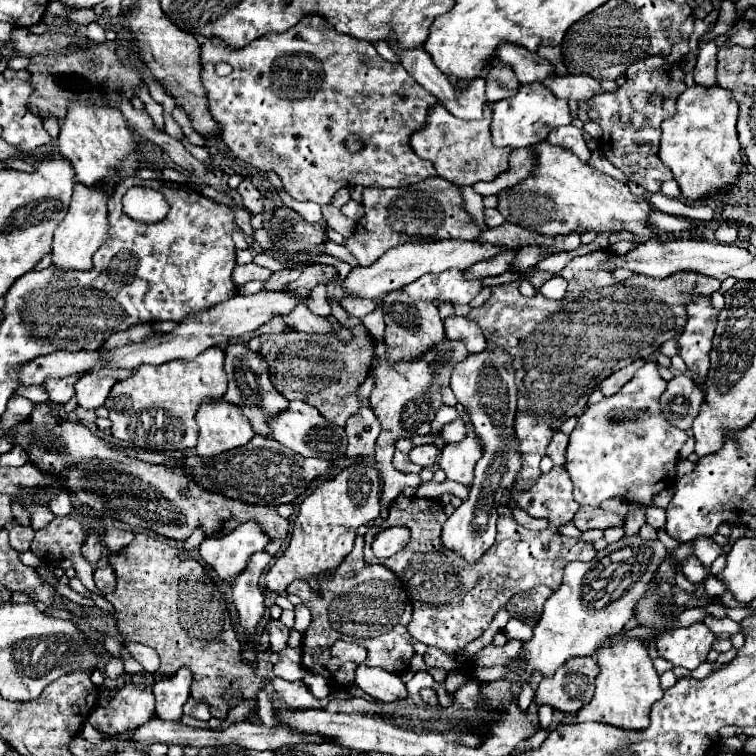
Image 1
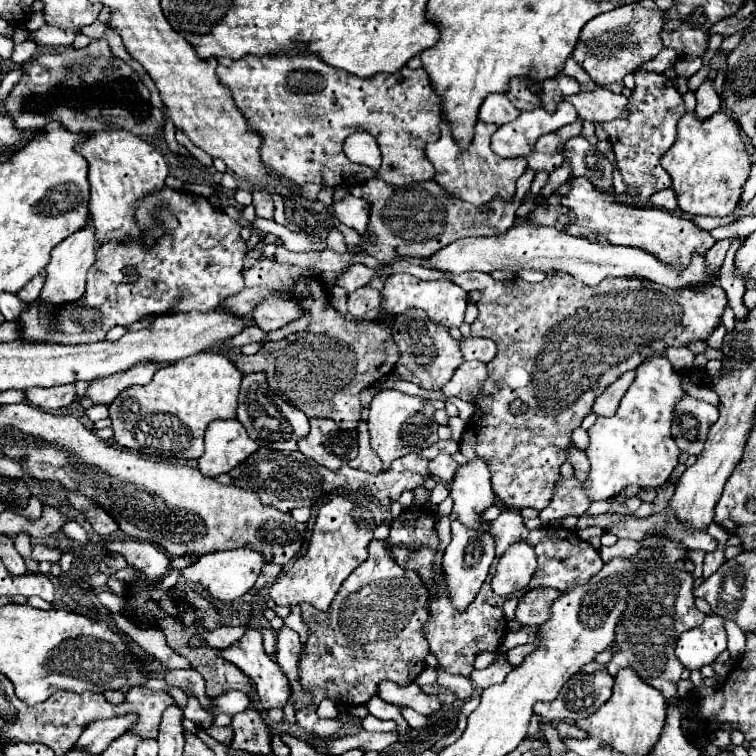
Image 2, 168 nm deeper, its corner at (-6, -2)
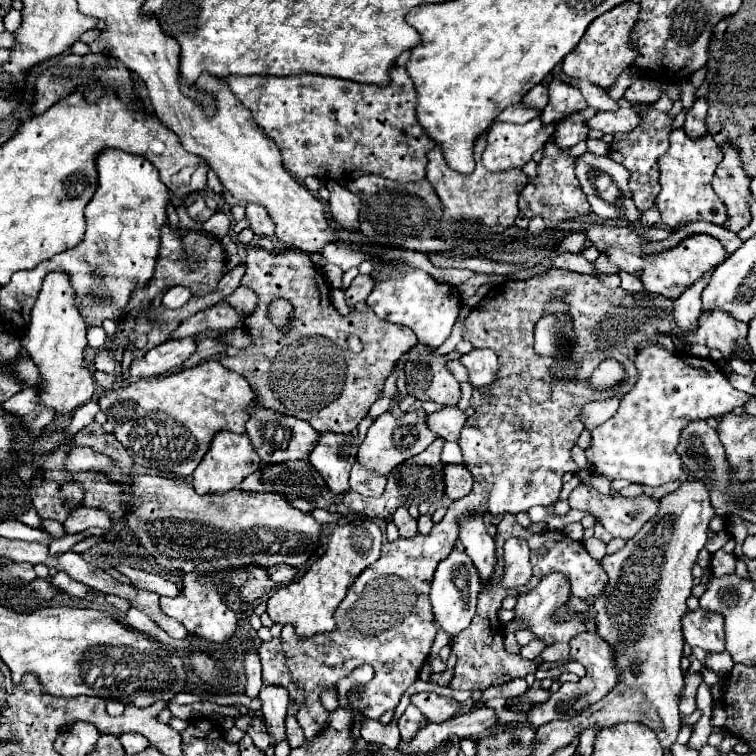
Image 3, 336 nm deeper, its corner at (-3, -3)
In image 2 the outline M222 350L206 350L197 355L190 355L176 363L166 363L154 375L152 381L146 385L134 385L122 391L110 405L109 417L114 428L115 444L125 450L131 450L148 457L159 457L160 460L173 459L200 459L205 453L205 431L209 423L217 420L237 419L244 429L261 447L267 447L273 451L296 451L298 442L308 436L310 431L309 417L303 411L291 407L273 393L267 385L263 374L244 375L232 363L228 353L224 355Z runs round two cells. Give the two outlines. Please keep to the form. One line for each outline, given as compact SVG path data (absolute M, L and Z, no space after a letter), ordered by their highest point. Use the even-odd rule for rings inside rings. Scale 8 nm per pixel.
M206 350L203 353L197 355L190 355L190 357L185 357L185 359L181 359L181 361L177 361L176 363L166 363L166 366L161 367L159 371L154 375L152 381L147 383L146 385L134 385L132 387L128 387L128 389L122 391L110 405L107 405L109 409L109 417L112 420L112 428L114 428L114 438L115 444L120 446L121 448L125 448L125 450L131 450L133 452L137 452L142 455L146 455L148 457L159 457L160 460L170 461L173 459L200 459L202 455L205 453L205 431L209 427L209 423L217 420L228 420L228 419L237 419L237 407L239 404L239 394L241 391L242 378L244 378L244 374L238 370L237 367L232 363L231 358L229 358L228 353L225 352L224 355L221 352L222 350Z
M258 373L244 375L242 378L237 420L259 448L267 447L273 451L298 450L298 442L306 438L310 431L309 417L273 393L267 385L265 375Z

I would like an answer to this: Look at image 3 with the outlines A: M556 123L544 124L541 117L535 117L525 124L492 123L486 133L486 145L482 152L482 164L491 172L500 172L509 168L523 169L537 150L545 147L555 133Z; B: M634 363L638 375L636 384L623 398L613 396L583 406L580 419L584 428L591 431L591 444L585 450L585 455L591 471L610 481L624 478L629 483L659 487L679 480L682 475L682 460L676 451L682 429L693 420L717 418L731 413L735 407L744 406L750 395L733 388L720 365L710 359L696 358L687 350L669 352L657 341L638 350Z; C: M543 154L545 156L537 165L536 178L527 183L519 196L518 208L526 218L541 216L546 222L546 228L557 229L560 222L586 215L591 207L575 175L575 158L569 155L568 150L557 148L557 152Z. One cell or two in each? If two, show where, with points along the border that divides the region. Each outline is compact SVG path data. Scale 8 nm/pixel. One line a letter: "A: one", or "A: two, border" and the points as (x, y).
A: one
B: two, border (620, 398), (614, 413), (590, 430)
C: one

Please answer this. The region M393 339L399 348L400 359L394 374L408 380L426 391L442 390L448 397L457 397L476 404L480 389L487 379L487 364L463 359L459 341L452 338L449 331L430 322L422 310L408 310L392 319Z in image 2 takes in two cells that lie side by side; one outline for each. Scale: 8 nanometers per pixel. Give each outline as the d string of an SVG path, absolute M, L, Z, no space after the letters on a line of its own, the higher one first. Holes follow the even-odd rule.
M408 310L392 319L393 339L399 348L400 359L395 365L394 374L408 380L426 391L445 388L454 372L463 361L459 341L452 338L449 331L430 322L422 310Z
M475 360L463 361L442 393L448 397L457 397L469 403L476 404L480 389L487 379L487 364Z

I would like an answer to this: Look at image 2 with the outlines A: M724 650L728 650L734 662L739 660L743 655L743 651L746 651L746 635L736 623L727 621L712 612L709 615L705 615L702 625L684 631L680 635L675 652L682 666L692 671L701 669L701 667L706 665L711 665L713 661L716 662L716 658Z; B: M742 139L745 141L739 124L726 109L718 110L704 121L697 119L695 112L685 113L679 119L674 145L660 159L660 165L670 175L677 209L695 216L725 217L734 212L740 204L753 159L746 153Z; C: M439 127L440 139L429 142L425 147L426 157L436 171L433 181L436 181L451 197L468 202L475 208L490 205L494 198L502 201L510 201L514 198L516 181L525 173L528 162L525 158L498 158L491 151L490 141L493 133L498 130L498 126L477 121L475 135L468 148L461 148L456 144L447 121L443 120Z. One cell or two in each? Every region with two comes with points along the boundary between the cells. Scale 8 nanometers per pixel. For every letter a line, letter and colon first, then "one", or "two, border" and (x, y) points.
A: two, border (725, 620), (726, 635), (727, 649)
B: one
C: one

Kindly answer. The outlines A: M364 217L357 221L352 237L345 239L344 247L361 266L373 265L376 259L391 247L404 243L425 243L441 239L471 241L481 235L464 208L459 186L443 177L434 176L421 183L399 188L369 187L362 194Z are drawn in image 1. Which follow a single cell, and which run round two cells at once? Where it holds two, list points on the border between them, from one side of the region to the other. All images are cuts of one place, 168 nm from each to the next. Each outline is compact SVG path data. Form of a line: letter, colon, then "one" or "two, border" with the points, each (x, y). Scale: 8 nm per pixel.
A: one

